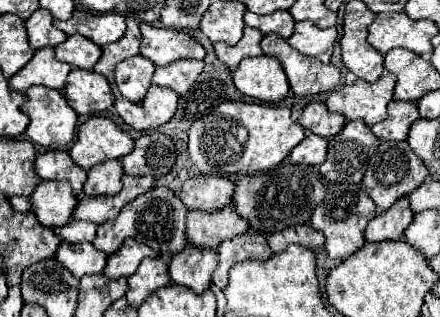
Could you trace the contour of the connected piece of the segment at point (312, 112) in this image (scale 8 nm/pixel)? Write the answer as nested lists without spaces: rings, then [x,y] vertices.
[[[310,101],[304,111],[302,117],[298,121],[304,129],[312,131],[314,135],[320,137],[334,137],[336,133],[342,131],[346,119],[340,113],[332,113],[328,111],[328,107],[322,101]]]

